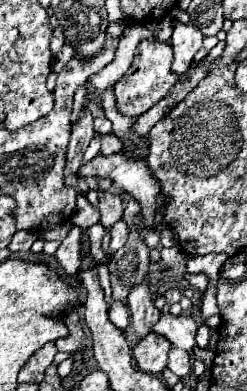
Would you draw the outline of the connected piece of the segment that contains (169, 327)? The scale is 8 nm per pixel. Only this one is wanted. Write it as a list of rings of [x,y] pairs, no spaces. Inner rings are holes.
[[[162,315],[158,319],[158,323],[152,327],[154,333],[166,337],[174,347],[186,349],[186,351],[192,351],[192,347],[196,345],[196,341],[194,341],[196,329],[198,329],[198,325],[194,323],[194,319],[186,317],[186,315],[180,315],[180,317]]]

